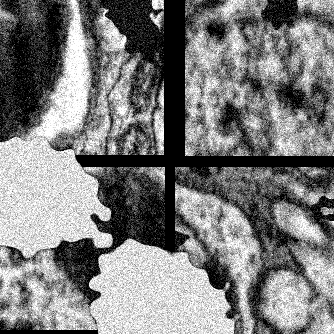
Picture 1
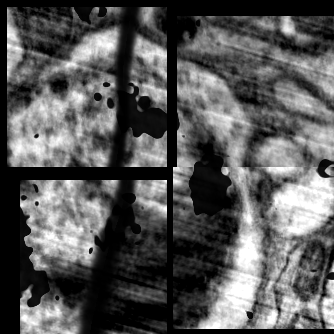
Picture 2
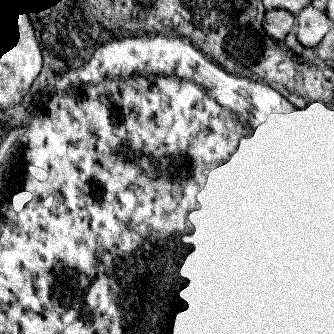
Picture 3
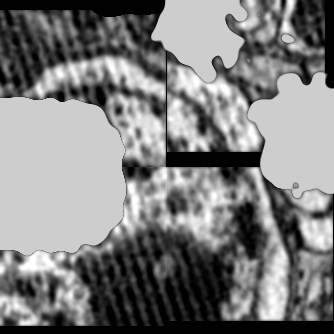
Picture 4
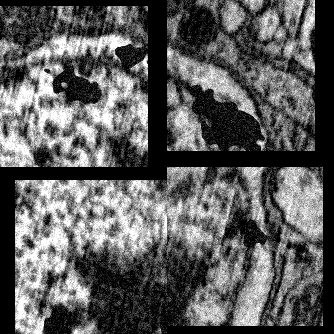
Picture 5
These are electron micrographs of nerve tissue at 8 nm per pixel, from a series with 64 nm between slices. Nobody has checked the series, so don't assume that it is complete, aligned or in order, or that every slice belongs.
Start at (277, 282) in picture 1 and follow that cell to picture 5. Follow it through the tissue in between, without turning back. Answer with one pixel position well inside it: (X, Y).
(307, 204)

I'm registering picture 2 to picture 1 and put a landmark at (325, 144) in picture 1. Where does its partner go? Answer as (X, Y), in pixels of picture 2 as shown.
(145, 190)

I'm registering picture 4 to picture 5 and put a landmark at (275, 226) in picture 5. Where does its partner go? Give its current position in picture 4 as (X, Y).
(288, 211)

